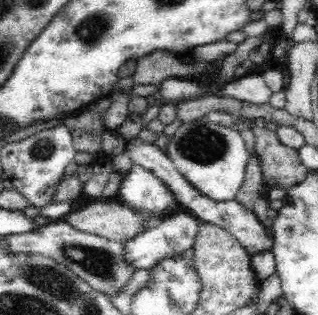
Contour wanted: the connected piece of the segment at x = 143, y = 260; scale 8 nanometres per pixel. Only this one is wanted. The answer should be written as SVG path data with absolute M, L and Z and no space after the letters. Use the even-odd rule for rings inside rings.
M187 211L171 214L158 222L156 226L145 228L145 231L135 235L133 239L124 241L124 259L133 271L151 269L151 265L157 265L157 261L163 257L175 257L182 255L194 244L201 221Z

